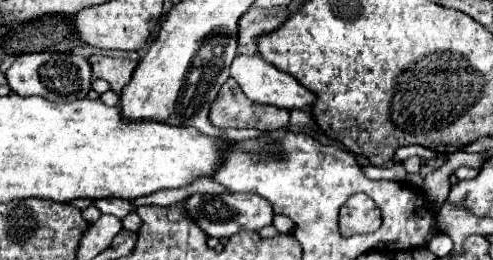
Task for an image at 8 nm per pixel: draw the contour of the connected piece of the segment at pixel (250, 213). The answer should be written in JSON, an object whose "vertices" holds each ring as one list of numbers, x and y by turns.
{"vertices":[[193,194,187,198,187,214,197,220,207,236,229,238,239,230,261,230,273,224,273,206,255,194]]}

